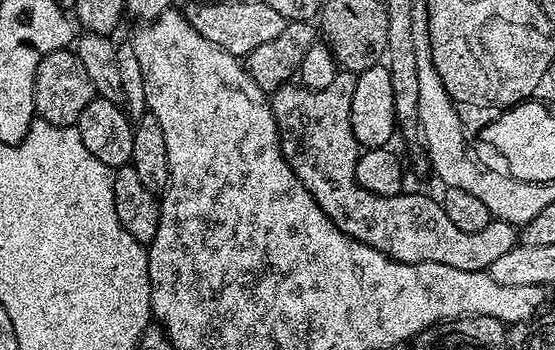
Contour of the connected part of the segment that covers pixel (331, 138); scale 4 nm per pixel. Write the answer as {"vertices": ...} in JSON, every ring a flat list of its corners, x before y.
{"vertices":[[341,70,335,82,323,86,323,90,311,90,290,82,271,96,285,161,334,226,393,260,408,264,439,262,443,266,455,266,455,270,472,272,486,271,495,258,518,247,518,229,502,220,490,219,483,230,464,232,451,223,434,197,432,200,417,192,410,196,380,196,357,184,355,166,359,145,355,134,351,134,351,98,355,95,356,81,354,73]]}

